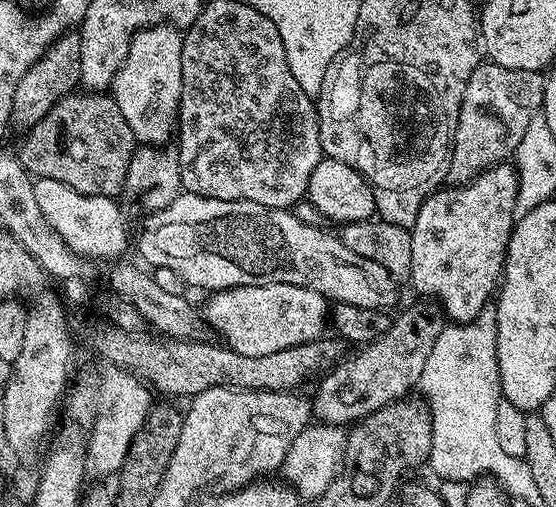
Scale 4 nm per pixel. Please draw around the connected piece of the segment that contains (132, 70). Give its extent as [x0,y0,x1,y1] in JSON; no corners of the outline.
[109,25,183,146]

